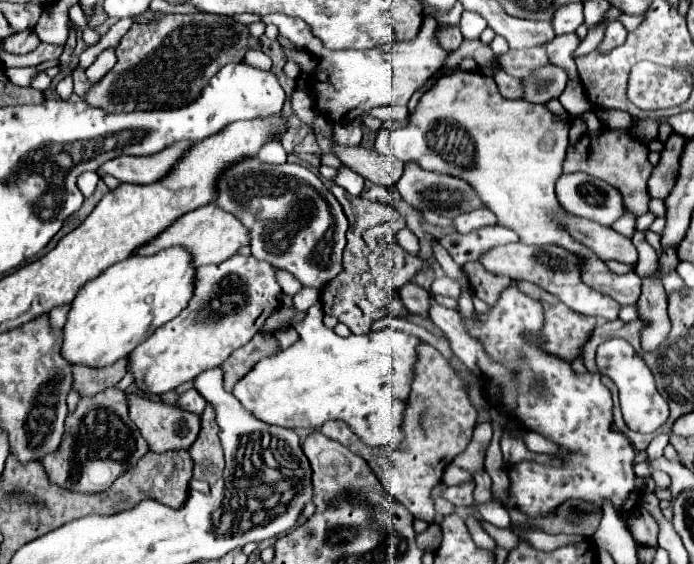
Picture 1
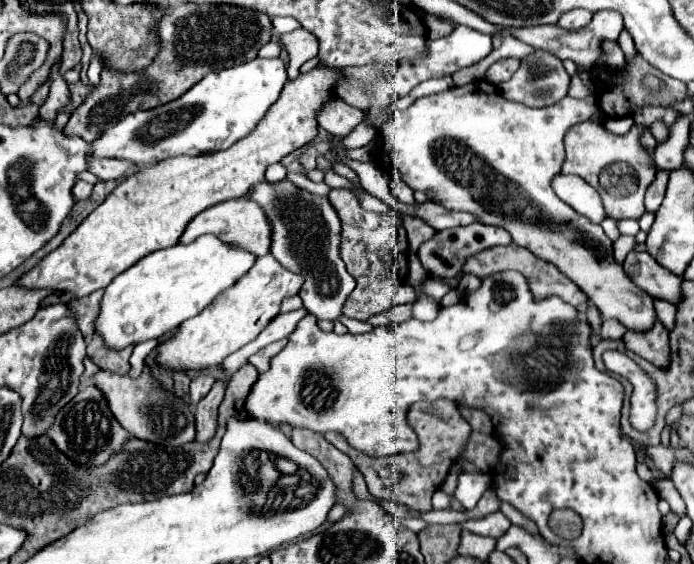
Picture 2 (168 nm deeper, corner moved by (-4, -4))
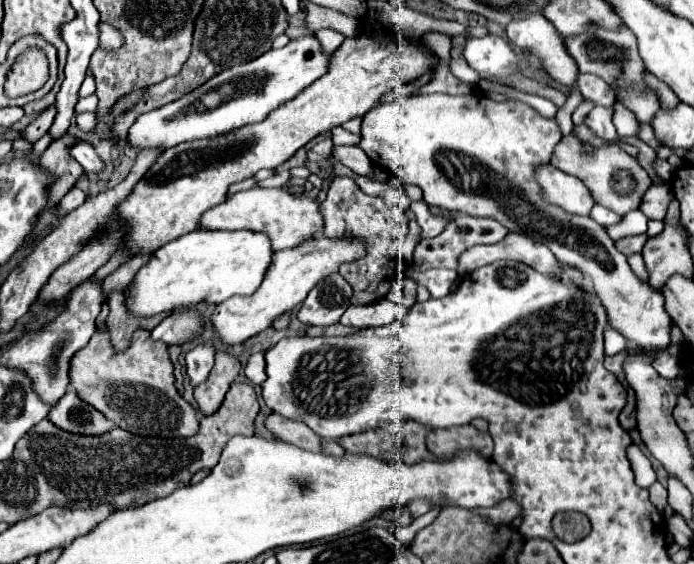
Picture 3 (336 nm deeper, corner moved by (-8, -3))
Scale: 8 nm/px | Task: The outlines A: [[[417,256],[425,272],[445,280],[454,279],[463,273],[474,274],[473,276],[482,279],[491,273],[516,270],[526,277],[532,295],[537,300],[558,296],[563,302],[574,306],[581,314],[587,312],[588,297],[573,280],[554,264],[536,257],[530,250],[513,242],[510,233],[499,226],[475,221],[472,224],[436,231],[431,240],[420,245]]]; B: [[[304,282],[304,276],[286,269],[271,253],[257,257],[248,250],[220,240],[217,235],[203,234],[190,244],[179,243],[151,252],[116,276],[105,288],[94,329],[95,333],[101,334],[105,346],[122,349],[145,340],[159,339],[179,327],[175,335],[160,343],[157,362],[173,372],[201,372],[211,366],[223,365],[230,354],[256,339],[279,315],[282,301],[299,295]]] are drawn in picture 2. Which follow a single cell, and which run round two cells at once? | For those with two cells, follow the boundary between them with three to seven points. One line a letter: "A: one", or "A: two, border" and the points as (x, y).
A: two, border (512, 240), (510, 243), (486, 247), (470, 255), (461, 265), (462, 273)
B: two, border (257, 257), (245, 275), (217, 295), (198, 313), (186, 319), (179, 327)

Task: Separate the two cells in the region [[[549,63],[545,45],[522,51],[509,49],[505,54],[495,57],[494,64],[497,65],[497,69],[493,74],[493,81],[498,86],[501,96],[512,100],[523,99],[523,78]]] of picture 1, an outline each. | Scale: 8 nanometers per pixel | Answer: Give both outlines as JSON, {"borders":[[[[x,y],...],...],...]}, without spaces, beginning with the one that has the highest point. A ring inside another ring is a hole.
{"borders":[[[[545,45],[522,49],[522,51],[509,49],[508,52],[499,56],[499,64],[502,70],[521,79],[532,74],[538,67],[547,66],[549,63]]],[[[495,57],[495,73],[493,74],[493,81],[498,86],[501,96],[512,100],[523,99],[525,89],[523,87],[523,79],[515,78],[502,70],[499,64],[499,57]]]]}

